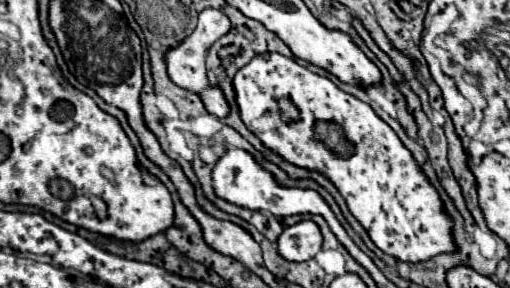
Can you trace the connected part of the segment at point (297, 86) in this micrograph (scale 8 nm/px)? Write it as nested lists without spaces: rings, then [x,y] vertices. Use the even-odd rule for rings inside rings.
[[[280,53],[256,55],[248,65],[238,69],[232,87],[240,117],[246,123],[274,109],[278,95],[288,97],[298,109],[298,119],[284,119],[280,127],[261,133],[259,139],[264,147],[290,165],[318,171],[330,179],[346,199],[350,213],[386,255],[392,255],[398,261],[417,263],[454,249],[452,221],[442,209],[436,189],[428,183],[412,153],[400,145],[400,139],[390,125],[386,125],[368,103],[344,93],[330,79],[308,71]],[[312,119],[336,119],[336,123],[344,123],[344,131],[348,131],[346,137],[356,143],[356,155],[338,159],[332,151],[324,149],[322,143],[316,143],[312,135],[308,135]]]

